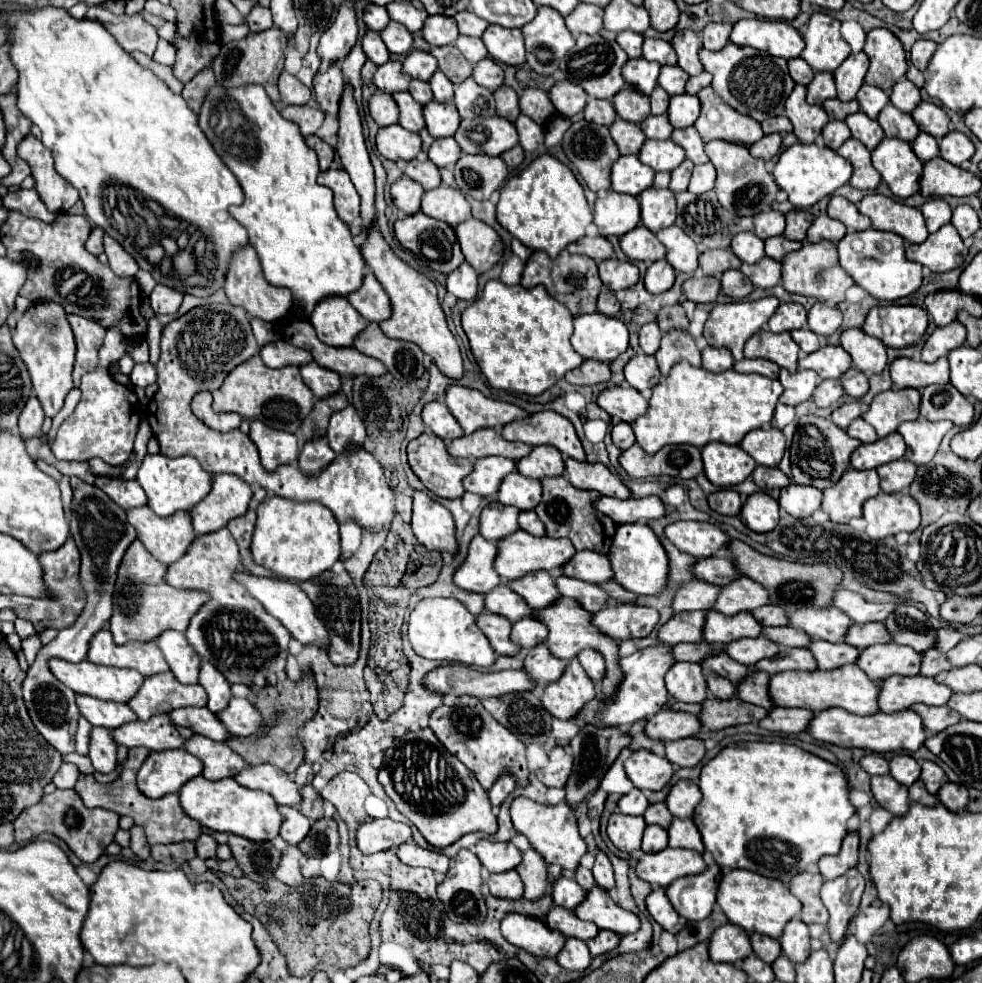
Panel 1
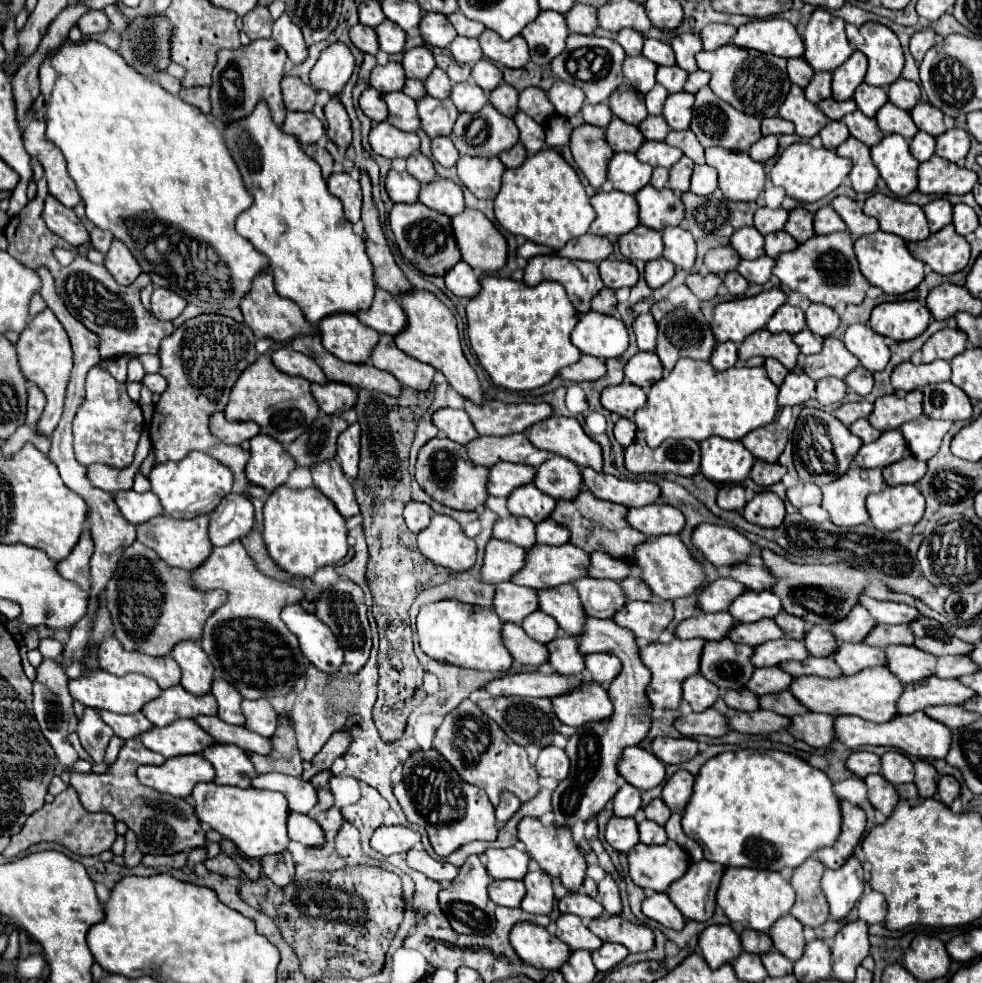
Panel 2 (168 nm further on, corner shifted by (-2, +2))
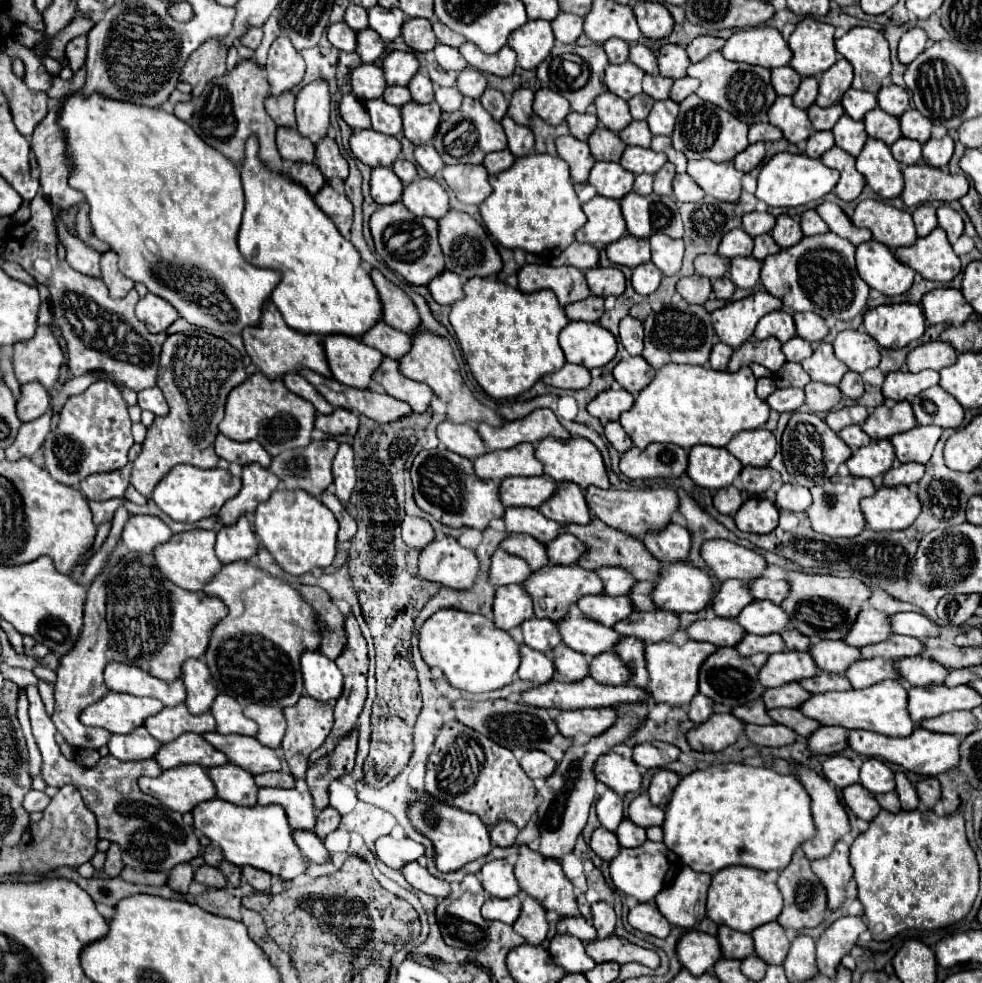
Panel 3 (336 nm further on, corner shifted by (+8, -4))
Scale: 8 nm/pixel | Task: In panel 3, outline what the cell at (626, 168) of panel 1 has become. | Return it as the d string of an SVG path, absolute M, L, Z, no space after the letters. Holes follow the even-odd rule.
M596 163L590 171L590 179L588 179L590 185L596 187L596 191L604 197L610 197L610 199L622 199L626 193L632 191L632 185L634 185L634 175L630 171L626 171L620 163Z

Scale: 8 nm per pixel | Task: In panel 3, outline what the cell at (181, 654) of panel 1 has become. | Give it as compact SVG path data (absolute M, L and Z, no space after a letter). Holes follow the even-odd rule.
M186 659L182 663L182 681L186 687L186 707L190 713L200 715L202 711L210 709L210 703L214 701L214 695L218 691L214 689L210 671L202 659Z

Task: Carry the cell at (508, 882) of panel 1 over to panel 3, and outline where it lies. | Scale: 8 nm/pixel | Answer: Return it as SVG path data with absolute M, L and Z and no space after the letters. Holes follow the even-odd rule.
M488 897L486 903L482 905L482 917L492 919L492 921L502 921L512 925L518 915L520 915L520 897L508 897L508 899L498 899L498 897Z

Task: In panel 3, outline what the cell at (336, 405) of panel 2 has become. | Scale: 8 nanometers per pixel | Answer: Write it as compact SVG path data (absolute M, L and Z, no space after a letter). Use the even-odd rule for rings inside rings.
M338 407L330 415L316 413L316 427L330 435L340 435L340 433L354 435L354 431L358 429L358 417L356 413Z

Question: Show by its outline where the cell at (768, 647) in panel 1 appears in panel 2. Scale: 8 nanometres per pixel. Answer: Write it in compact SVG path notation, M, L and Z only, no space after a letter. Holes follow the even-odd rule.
M782 637L778 641L768 641L764 645L756 647L756 653L752 657L754 667L778 667L784 661L804 661L808 657L806 645L802 641Z

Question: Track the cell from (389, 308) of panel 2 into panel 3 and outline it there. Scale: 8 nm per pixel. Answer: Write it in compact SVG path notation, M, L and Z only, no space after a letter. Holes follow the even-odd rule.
M378 321L370 331L366 331L360 337L366 345L382 351L382 355L392 357L392 359L400 359L402 355L406 355L410 351L410 335L390 327L384 321Z

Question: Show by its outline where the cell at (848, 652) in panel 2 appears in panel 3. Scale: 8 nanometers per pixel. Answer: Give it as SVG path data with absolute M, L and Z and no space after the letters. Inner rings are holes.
M874 657L874 659L856 659L846 669L846 679L854 689L862 689L884 679L898 679L898 675L892 667L892 661Z

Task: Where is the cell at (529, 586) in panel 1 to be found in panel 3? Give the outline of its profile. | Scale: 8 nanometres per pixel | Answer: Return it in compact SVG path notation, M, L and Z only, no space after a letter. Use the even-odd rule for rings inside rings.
M576 603L568 607L566 617L556 621L556 627L560 631L564 645L572 647L578 653L588 653L588 655L610 651L620 639L620 635L614 629L594 623L592 619L586 619L586 615L578 611Z

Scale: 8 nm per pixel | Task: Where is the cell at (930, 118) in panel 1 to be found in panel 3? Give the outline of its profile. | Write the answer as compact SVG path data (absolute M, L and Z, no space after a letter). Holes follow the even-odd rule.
M908 109L904 115L900 115L900 125L902 125L902 135L916 139L920 143L926 143L930 139L930 129L932 123L924 115L920 115L916 109Z

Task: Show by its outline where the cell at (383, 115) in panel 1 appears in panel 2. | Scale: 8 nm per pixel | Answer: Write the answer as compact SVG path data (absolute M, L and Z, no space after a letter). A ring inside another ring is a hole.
M368 87L368 89L360 95L360 101L358 101L358 103L360 103L362 113L364 113L372 123L386 121L388 109L384 107L384 99L382 99L382 95L380 95L376 89Z

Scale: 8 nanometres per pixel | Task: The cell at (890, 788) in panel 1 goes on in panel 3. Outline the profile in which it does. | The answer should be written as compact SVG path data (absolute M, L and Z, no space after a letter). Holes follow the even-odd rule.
M860 783L856 785L850 785L842 791L842 797L844 797L844 803L860 817L860 819L866 819L866 821L872 821L878 813L880 813L880 805L876 801L876 797L866 791L866 787L862 787Z

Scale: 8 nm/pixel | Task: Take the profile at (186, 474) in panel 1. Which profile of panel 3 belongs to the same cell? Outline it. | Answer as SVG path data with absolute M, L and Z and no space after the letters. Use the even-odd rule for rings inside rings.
M176 465L172 471L168 471L158 485L154 487L152 501L164 511L170 519L182 521L182 523L196 523L198 519L216 515L220 507L226 503L226 499L234 497L242 487L240 477L232 477L224 469L200 469L194 465Z

